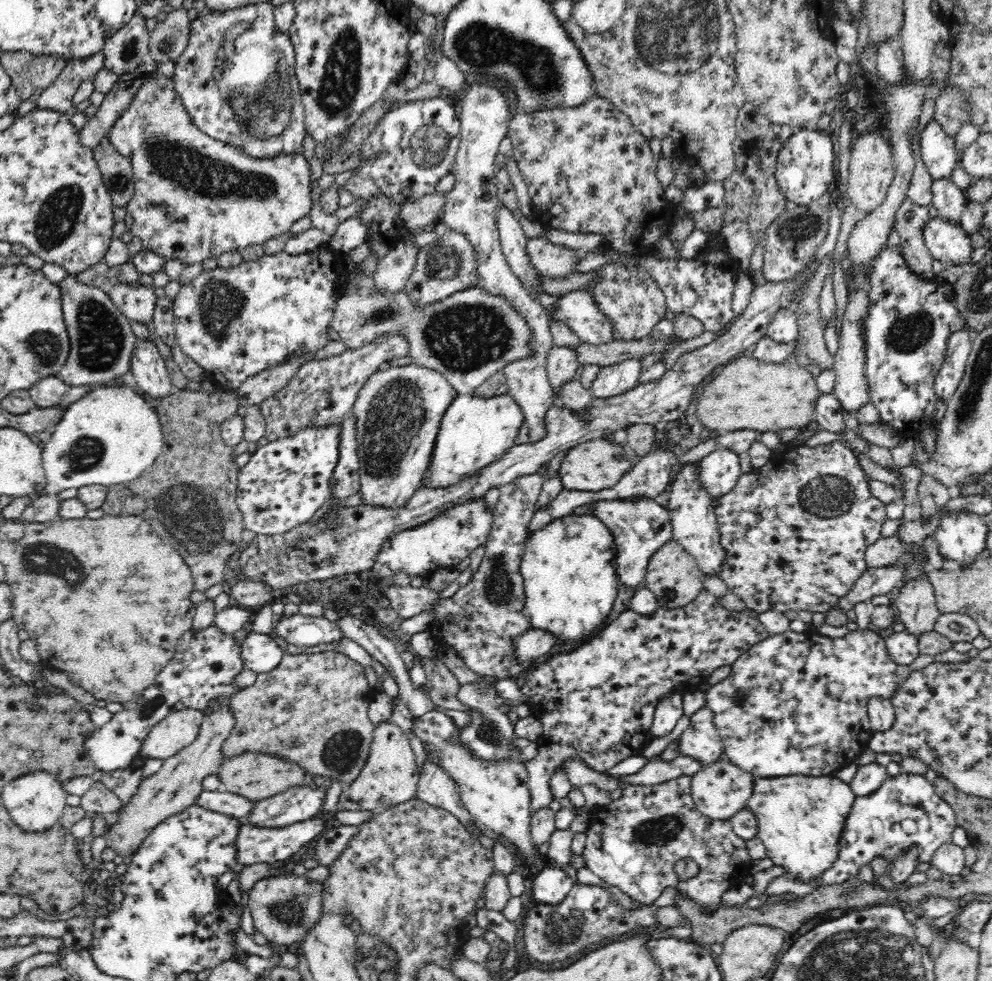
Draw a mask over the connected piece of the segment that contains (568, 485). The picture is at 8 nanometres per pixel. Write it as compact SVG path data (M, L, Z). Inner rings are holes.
M594 439L579 444L566 452L557 474L568 493L598 492L605 488L612 488L628 472L633 464L632 455L626 445L620 441Z

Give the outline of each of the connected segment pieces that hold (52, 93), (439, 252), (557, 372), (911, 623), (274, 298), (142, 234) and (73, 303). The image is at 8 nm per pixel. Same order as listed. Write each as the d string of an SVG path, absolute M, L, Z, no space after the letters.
M104 50L90 57L77 57L67 62L64 72L49 87L43 90L37 98L36 108L52 110L57 114L73 112L72 97L84 80L94 79L94 76L104 67Z
M447 228L436 233L434 245L425 245L416 252L416 264L412 274L408 276L405 289L411 298L416 298L421 304L432 304L438 302L451 294L464 289L476 287L479 283L479 270L477 263L477 252L472 246L471 240L464 232Z
M552 344L552 348L546 352L546 364L547 375L556 395L558 386L573 380L580 368L577 352L572 346Z
M927 578L906 583L894 604L897 622L902 623L906 632L920 637L935 627L938 611L934 590Z
M320 246L316 250L307 253L290 254L282 251L273 255L262 255L257 261L242 261L240 264L230 268L216 267L210 271L202 271L190 283L181 286L179 292L173 299L174 327L176 342L182 352L197 362L206 372L211 380L230 386L232 390L237 389L247 378L262 372L274 364L284 362L292 352L316 352L328 342L327 328L332 323L337 300L334 299L334 279L340 274L345 274L340 257L336 256L327 246Z
M157 76L149 79L141 88L138 88L138 92L134 94L132 102L130 103L131 106L119 115L115 124L105 136L108 137L108 141L112 143L112 147L114 147L116 151L124 155L124 157L129 157L133 172L135 192L132 199L130 199L125 206L126 216L124 221L128 232L131 232L133 236L138 236L138 238L142 240L144 249L164 257L165 260L180 260L180 262L185 264L201 263L204 258L216 257L218 254L222 254L222 252L228 252L228 250L239 251L242 248L246 248L246 246L254 246L255 244L262 245L271 237L290 231L292 224L294 224L296 220L309 216L312 205L311 171L310 163L308 163L308 159L304 157L301 151L296 153L292 152L292 154L280 154L275 157L256 158L250 156L237 146L216 140L204 134L204 132L200 131L193 124L192 118L189 116L189 113L186 112L180 97L176 95L171 78Z
M69 274L58 285L71 349L64 366L55 376L73 387L108 382L126 374L130 370L130 356L136 342L130 320L118 310L108 293L99 287L82 284L76 275Z

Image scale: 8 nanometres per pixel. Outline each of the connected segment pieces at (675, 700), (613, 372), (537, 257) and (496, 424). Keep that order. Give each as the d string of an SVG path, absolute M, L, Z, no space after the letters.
M674 693L658 703L649 733L651 738L670 734L678 720L685 716L682 711L682 696L682 693Z
M624 360L618 364L600 367L590 389L596 398L612 398L634 388L639 380L640 361Z
M546 234L541 237L530 237L527 242L527 251L531 263L543 277L564 278L577 272L580 250L554 244L546 238Z
M509 392L493 397L481 396L479 393L459 394L441 420L431 463L426 472L427 479L422 486L452 486L458 480L482 470L514 446L514 440L524 422L522 409Z

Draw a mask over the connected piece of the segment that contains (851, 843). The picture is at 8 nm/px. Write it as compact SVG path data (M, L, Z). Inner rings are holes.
M903 772L888 776L872 794L857 796L852 806L839 842L836 862L825 870L819 884L840 884L858 875L864 864L874 856L890 860L916 847L921 862L931 862L934 851L944 843L952 843L952 832L957 827L954 810L936 794L933 782L924 774Z

